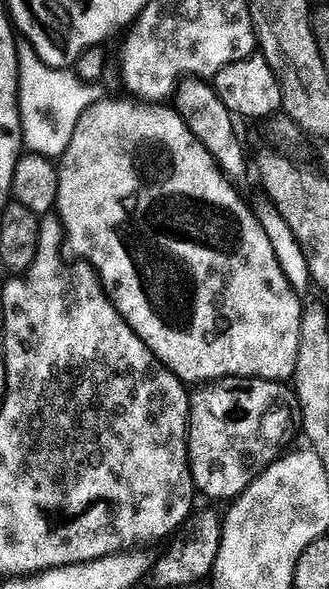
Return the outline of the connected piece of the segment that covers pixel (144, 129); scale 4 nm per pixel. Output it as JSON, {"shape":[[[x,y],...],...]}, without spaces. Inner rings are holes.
{"shape":[[[125,99],[97,100],[91,108],[84,110],[80,122],[76,122],[72,142],[68,142],[68,150],[57,161],[58,200],[64,200],[66,196],[76,200],[76,192],[80,192],[82,186],[86,188],[88,184],[94,184],[102,174],[108,176],[108,182],[112,182],[110,176],[114,178],[118,172],[148,174],[150,188],[180,190],[182,194],[200,200],[200,204],[194,204],[194,224],[204,224],[204,230],[192,230],[192,234],[178,238],[154,238],[150,240],[150,248],[142,248],[142,252],[114,256],[116,298],[110,300],[134,333],[183,382],[209,382],[223,380],[225,376],[250,376],[254,380],[271,382],[293,381],[304,306],[281,269],[272,242],[251,205],[246,205],[238,197],[237,190],[229,184],[231,181],[178,111],[162,102]]]}

